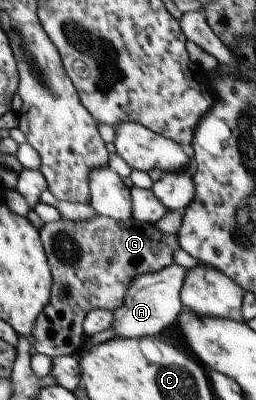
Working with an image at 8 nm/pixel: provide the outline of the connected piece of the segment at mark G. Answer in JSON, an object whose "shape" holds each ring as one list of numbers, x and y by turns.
{"shape":[[96,216,85,222,73,222,60,217,55,222,46,222,39,230,39,238,49,267,52,285,48,303,34,320,30,343,39,353,49,358,73,356,84,343,81,328,84,316,94,308,115,310,123,300,129,281,138,274,160,271,172,264,172,252,179,247,176,235,158,233,154,225,128,218,126,221]]}

